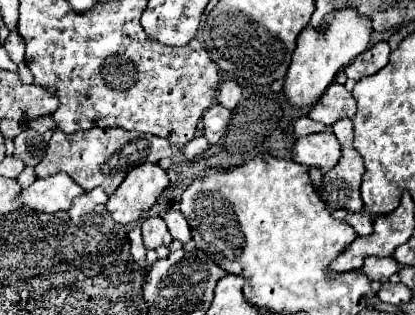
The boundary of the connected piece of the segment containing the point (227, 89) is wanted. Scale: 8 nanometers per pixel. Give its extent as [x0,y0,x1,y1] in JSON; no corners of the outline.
[218,79,242,109]

